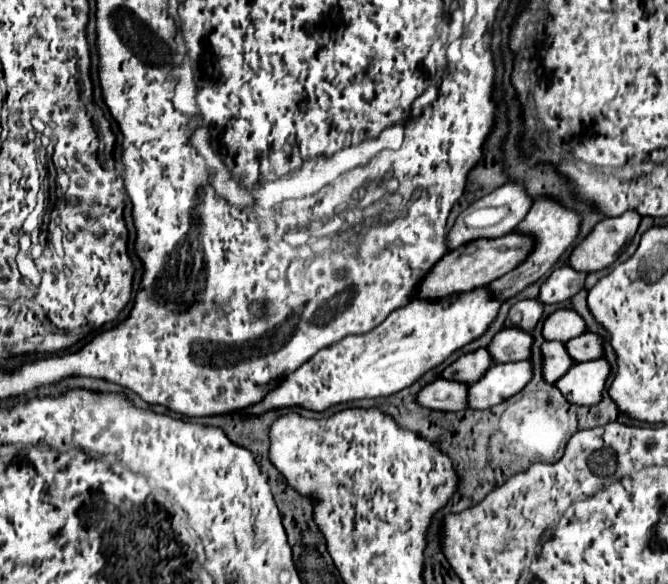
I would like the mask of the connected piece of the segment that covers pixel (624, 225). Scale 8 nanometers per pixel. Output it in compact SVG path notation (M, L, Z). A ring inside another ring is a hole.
M625 212L619 218L597 222L589 236L573 248L567 264L585 274L609 268L633 240L639 220L641 216L637 212Z

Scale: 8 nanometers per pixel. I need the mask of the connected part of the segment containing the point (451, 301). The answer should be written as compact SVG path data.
M477 288L467 294L443 298L439 302L413 300L385 318L385 324L361 336L345 336L337 344L317 352L297 372L289 374L261 404L237 410L243 416L261 416L279 408L305 408L325 412L335 404L361 398L379 398L411 386L421 374L439 366L455 350L479 338L497 316L501 302L491 298L489 288Z

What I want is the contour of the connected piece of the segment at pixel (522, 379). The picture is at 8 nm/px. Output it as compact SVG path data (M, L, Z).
M529 360L523 362L507 362L507 364L493 364L485 376L469 386L467 390L467 406L469 410L485 410L491 406L501 404L509 396L517 394L529 380L533 368Z

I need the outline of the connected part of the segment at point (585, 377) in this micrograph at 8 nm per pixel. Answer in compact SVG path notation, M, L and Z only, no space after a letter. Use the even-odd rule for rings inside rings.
M605 358L573 364L561 380L557 380L557 388L571 404L593 406L601 400L601 392L605 388L605 380L609 376L609 364Z

